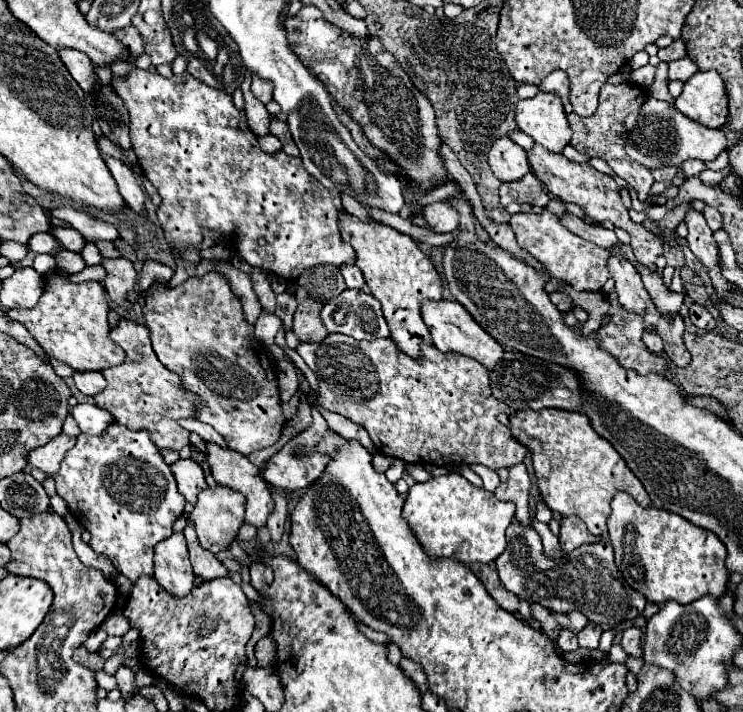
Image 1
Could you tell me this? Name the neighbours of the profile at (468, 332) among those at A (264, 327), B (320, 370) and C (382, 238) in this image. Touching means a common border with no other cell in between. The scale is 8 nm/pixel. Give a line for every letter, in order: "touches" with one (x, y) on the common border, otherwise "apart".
A: apart
B: touches (462, 354)
C: touches (422, 317)

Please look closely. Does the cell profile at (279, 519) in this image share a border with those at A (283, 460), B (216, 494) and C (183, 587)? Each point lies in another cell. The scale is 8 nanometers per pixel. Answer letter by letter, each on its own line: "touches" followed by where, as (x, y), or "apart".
A: touches (274, 486)
B: apart
C: apart

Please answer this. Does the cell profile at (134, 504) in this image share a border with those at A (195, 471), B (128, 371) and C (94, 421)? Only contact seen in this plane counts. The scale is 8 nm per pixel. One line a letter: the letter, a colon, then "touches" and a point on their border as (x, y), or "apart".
A: touches (176, 484)
B: touches (138, 430)
C: touches (97, 434)

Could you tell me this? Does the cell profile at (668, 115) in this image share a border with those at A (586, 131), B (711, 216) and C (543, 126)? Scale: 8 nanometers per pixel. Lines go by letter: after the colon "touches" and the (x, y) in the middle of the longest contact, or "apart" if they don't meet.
A: touches (625, 138)
B: apart
C: apart

